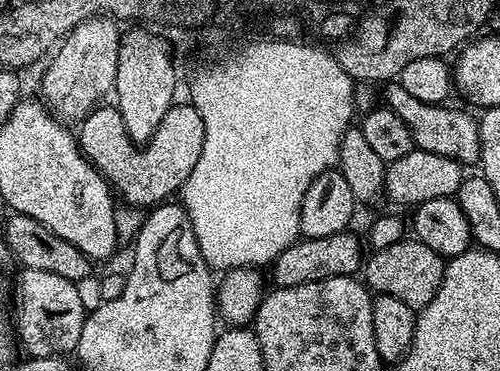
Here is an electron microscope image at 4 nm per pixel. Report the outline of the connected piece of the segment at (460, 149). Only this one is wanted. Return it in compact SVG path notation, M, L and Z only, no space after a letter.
M393 80L383 87L383 101L410 128L415 149L434 152L438 156L450 156L465 168L472 168L480 161L480 124L475 117L471 118L464 110L451 104L426 103L410 96L399 81Z

